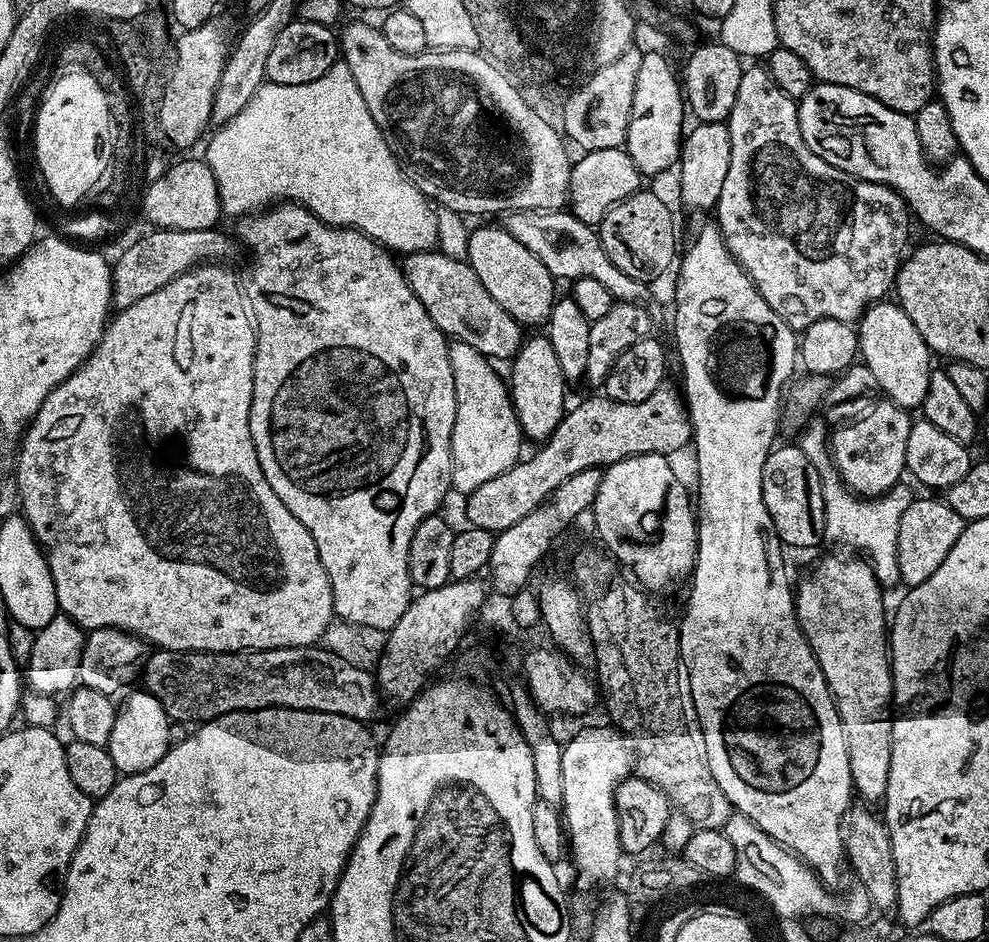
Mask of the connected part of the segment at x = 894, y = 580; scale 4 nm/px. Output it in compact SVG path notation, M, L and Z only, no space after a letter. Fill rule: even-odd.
M809 419L807 423L803 425L802 431L804 431L804 433L801 434L800 440L798 439L798 447L800 447L800 449L802 450L802 454L806 454L806 458L810 458L810 462L814 466L814 470L818 470L818 474L820 475L820 485L822 486L822 502L824 503L824 540L827 541L827 543L830 542L832 544L845 544L846 547L853 548L853 550L856 551L853 553L863 554L866 557L868 563L871 564L872 572L874 573L874 575L876 575L876 580L877 582L879 582L880 585L882 585L885 589L892 588L894 586L897 587L897 585L900 584L900 575L898 574L898 522L902 522L902 514L906 514L906 506L910 506L912 504L914 493L912 493L911 490L907 488L907 483L904 482L895 484L894 487L890 489L890 491L884 492L880 496L873 496L871 498L861 498L849 492L848 487L844 485L844 480L838 474L838 470L832 464L832 458L830 455L830 444L829 441L826 439L826 432L824 436L824 428L826 429L826 424L823 419Z

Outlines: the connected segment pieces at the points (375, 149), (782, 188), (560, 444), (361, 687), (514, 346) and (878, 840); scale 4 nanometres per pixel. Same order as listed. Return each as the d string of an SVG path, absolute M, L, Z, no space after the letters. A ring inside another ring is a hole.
M342 62L332 64L330 70L326 70L322 78L314 78L314 82L298 86L261 84L254 98L215 131L212 137L207 137L208 149L202 156L214 174L214 182L218 182L225 217L243 218L277 202L291 202L308 208L322 222L348 228L348 220L352 220L352 196L364 196L364 188L360 188L364 180L356 176L356 164L368 164L368 168L372 168L372 172L368 172L368 176L372 176L372 180L368 180L372 188L376 188L376 180L384 180L384 145L388 140L374 122L366 98L362 98L358 82L354 82L354 74L350 74L350 66ZM340 164L344 164L344 188L340 188Z
M745 67L740 73L738 82L738 98L734 98L734 110L730 110L726 121L730 130L730 170L726 170L726 182L722 182L722 194L718 198L714 209L715 223L720 229L724 245L730 250L730 254L738 263L740 269L752 279L756 285L758 294L766 298L770 310L783 318L793 330L803 330L814 322L822 318L834 318L847 324L859 321L864 315L864 309L870 304L883 301L884 296L893 291L896 274L900 271L902 257L905 255L906 247L904 243L908 240L908 220L910 213L908 205L904 203L903 196L885 184L875 184L865 180L855 180L853 176L847 176L842 170L830 166L806 142L800 133L800 124L794 119L794 100L787 96L781 88L774 82L774 78L769 74L767 67L760 68Z
M661 386L658 390L654 390L654 394L650 394L650 398L646 398L646 402L614 402L613 400L605 398L603 395L597 394L597 396L590 397L589 400L582 401L577 408L569 407L558 422L558 426L549 434L547 440L543 441L542 446L537 447L540 449L538 449L529 460L527 460L527 458L521 459L510 470L498 474L498 478L490 478L490 482L482 482L482 486L478 486L478 490L467 493L466 500L468 500L468 505L464 508L465 514L468 515L467 523L473 528L481 528L493 534L501 532L510 526L514 526L518 522L522 522L522 518L526 518L526 514L530 514L535 508L540 507L540 505L555 492L558 486L562 486L562 482L566 482L566 478L574 478L574 474L580 473L581 470L590 470L591 468L603 470L607 468L608 465L618 462L627 456L637 456L638 454L662 454L663 456L668 456L669 454L673 454L672 452L682 451L687 444L689 447L689 445L693 443L693 438L692 422L688 419L688 409L685 401L682 399L681 393L677 391L677 389L675 392L674 389L668 387L669 386Z
M317 645L246 652L157 649L142 669L143 680L145 691L163 704L171 721L193 724L215 720L230 712L270 707L342 714L372 722L382 701L380 685L371 671L350 666L343 653Z
M439 250L410 252L403 257L402 267L410 290L418 294L418 302L426 306L426 314L434 318L434 326L453 341L461 340L474 346L489 361L511 361L526 339L525 329L482 286L482 278L473 270L467 259L455 260Z
M853 803L846 810L844 820L840 824L842 838L844 839L844 855L847 863L856 871L859 887L870 894L873 909L895 909L898 898L898 882L894 870L894 854L892 843L888 837L888 825L883 823L879 815L874 816L863 803Z

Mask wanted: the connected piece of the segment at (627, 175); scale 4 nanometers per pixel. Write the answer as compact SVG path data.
M623 147L584 152L581 157L581 160L577 159L572 165L568 204L573 216L587 224L599 226L613 206L641 191L642 177Z

